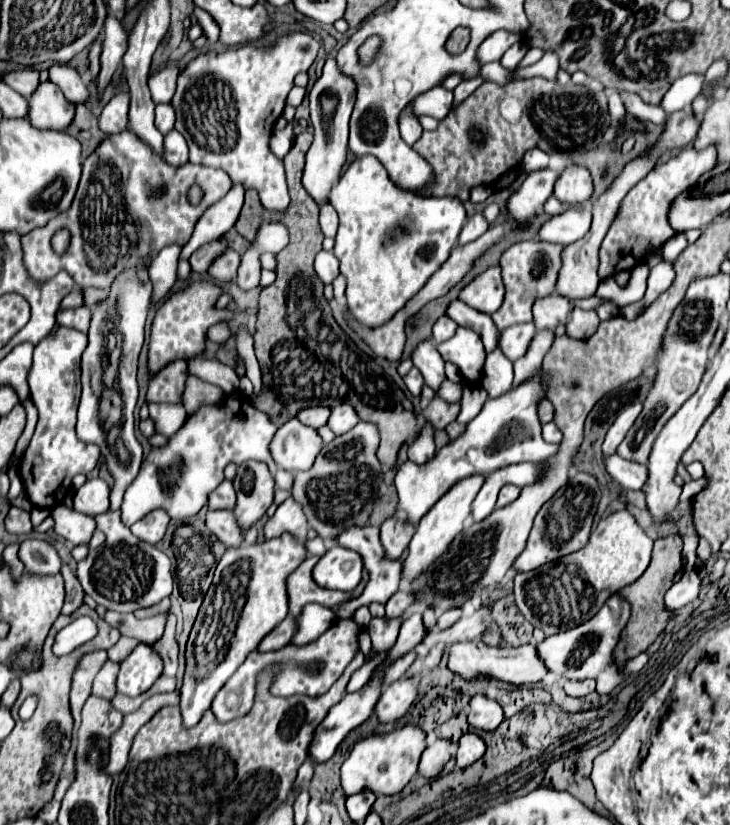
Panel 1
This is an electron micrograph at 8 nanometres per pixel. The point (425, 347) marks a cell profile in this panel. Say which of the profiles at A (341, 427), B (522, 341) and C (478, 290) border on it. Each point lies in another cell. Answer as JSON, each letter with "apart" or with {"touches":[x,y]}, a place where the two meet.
{"A":"apart","B":"apart","C":"apart"}

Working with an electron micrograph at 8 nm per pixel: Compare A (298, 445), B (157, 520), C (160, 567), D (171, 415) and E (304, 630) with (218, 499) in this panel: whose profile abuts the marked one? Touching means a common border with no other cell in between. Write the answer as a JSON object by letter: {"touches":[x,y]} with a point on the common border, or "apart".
{"A":"apart","B":"apart","C":"apart","D":"apart","E":"apart"}

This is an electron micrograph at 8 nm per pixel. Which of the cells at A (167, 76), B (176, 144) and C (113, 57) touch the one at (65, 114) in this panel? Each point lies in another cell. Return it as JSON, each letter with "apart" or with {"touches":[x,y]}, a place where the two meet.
{"A":"apart","B":"apart","C":"apart"}

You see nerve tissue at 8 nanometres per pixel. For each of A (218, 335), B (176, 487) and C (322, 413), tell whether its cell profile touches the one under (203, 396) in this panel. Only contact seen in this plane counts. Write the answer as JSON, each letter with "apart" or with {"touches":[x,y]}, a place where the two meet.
{"A":"apart","B":{"touches":[207,403]},"C":"apart"}

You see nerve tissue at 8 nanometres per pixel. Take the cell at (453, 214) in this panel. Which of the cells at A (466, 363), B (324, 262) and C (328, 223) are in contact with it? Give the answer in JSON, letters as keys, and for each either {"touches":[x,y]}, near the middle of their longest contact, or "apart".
{"A":"apart","B":{"touches":[338,261]},"C":{"touches":[338,216]}}

